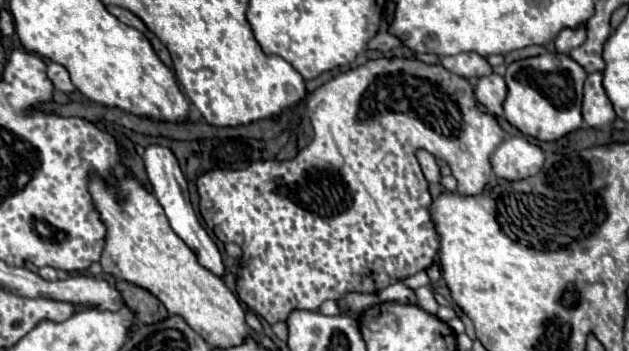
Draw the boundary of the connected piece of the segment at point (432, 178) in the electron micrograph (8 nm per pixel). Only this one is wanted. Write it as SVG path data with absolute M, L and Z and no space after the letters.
M421 149L421 151L417 153L417 159L419 159L419 163L421 163L421 169L423 169L425 179L427 179L429 183L439 183L441 171L439 171L439 165L437 165L435 157L433 157L431 153L427 153L427 151Z

